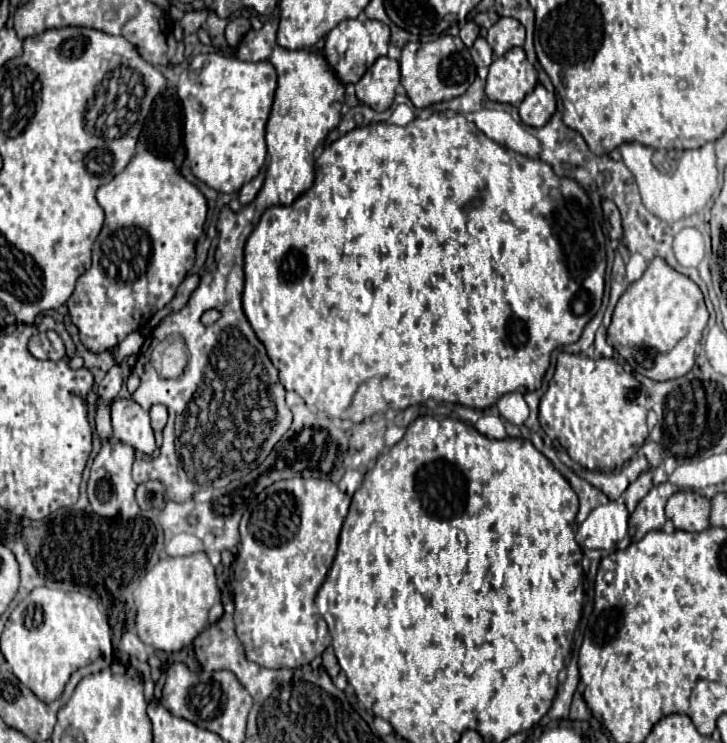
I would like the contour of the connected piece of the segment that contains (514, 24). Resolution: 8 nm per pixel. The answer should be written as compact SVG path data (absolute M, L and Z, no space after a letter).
M501 17L487 33L487 43L491 45L495 57L501 57L511 47L521 47L525 41L525 29L517 19Z

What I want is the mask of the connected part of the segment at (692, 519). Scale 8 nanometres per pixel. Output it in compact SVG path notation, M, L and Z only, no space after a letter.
M677 491L669 497L665 515L673 521L675 529L681 531L705 531L709 527L711 501L705 495L693 491Z

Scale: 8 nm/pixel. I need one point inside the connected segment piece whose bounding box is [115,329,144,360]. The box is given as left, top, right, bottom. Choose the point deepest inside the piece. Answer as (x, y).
(132, 344)

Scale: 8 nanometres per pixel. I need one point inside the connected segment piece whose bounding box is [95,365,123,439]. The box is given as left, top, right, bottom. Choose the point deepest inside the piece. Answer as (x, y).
(109, 388)

